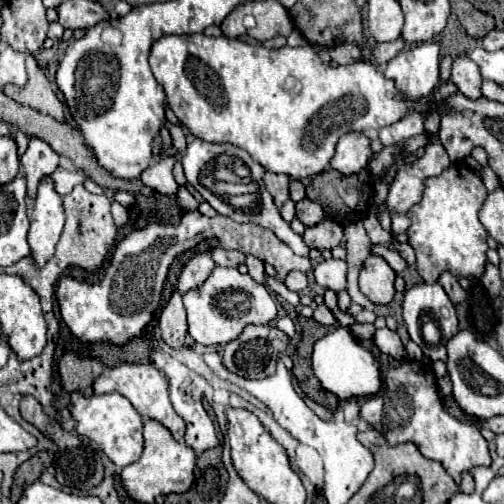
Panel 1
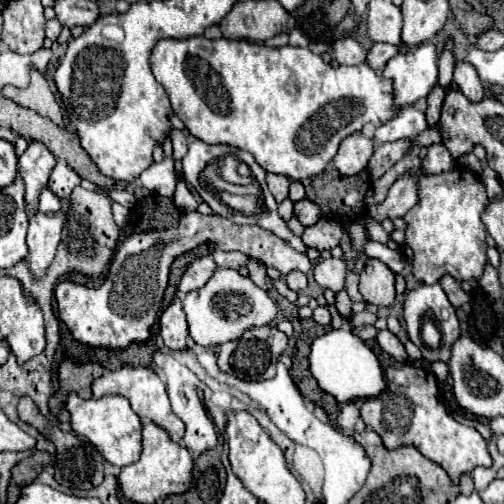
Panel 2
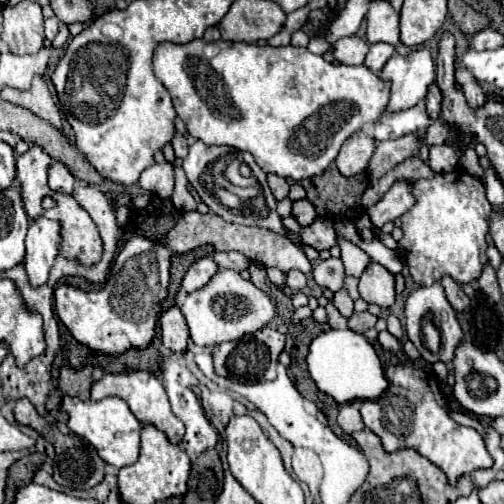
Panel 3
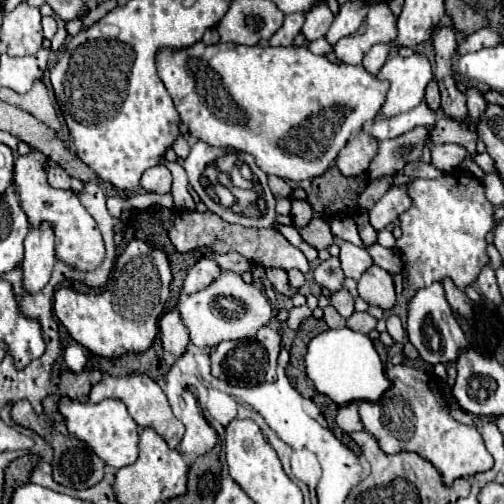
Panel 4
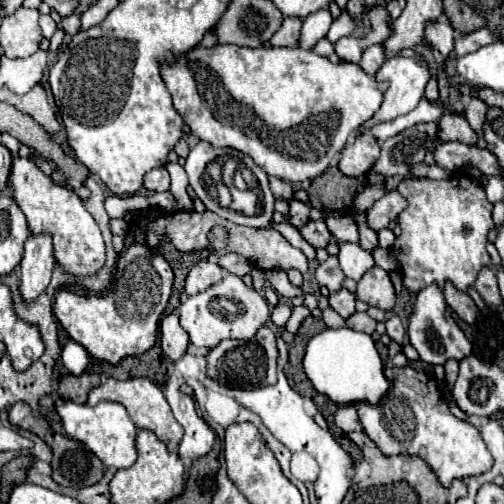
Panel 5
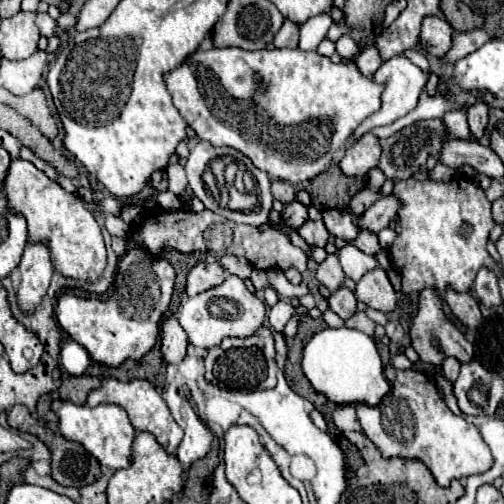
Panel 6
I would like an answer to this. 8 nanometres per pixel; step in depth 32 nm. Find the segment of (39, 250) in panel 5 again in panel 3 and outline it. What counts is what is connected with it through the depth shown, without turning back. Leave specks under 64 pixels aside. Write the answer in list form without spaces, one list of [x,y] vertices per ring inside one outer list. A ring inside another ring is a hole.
[[[40,218],[30,222],[28,236],[26,236],[26,256],[24,268],[28,274],[28,282],[32,288],[38,288],[48,282],[50,268],[58,254],[58,222]]]

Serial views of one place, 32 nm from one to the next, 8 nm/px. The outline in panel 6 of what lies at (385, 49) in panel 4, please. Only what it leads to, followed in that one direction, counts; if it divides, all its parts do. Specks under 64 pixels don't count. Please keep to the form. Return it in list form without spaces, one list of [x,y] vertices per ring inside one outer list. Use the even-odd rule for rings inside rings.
[[[370,46],[368,50],[364,50],[358,58],[356,58],[356,66],[360,68],[360,72],[364,72],[364,76],[372,78],[372,74],[378,70],[378,66],[382,64],[378,50],[374,46]]]

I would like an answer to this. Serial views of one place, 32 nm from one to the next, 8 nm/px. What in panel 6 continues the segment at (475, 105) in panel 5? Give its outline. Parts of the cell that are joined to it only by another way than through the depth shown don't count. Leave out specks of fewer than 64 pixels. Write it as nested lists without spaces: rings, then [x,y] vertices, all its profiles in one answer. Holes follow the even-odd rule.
[[[476,102],[468,106],[468,126],[474,140],[480,140],[486,134],[488,126],[488,104]]]

